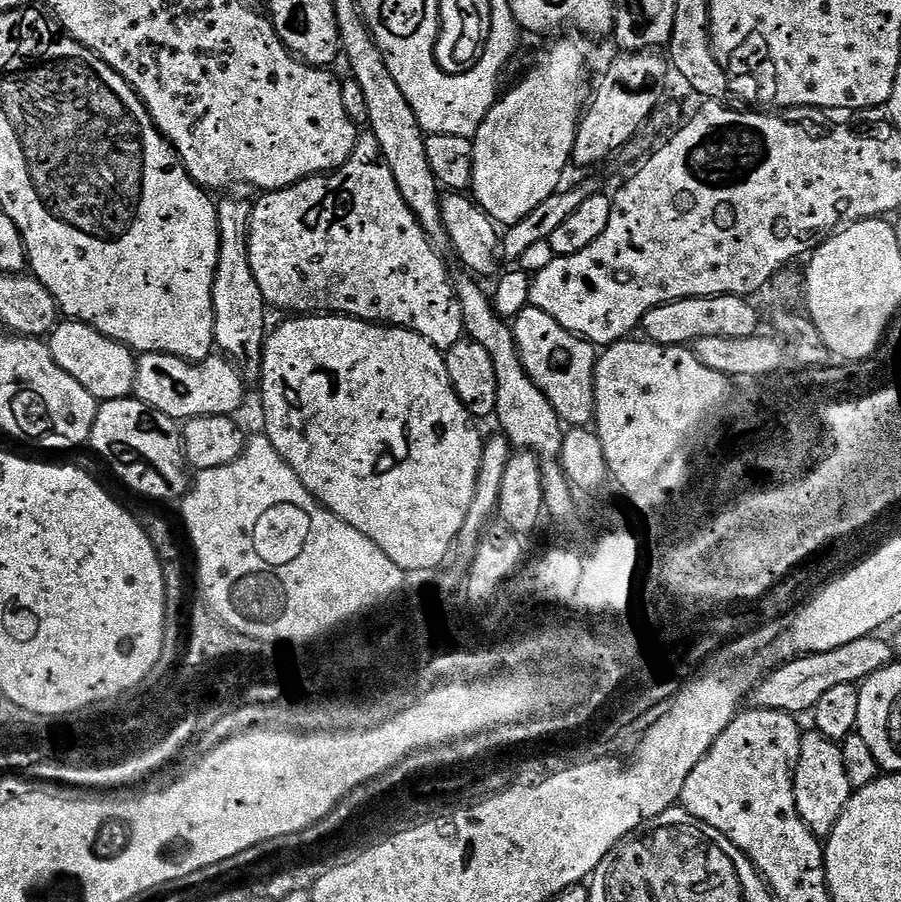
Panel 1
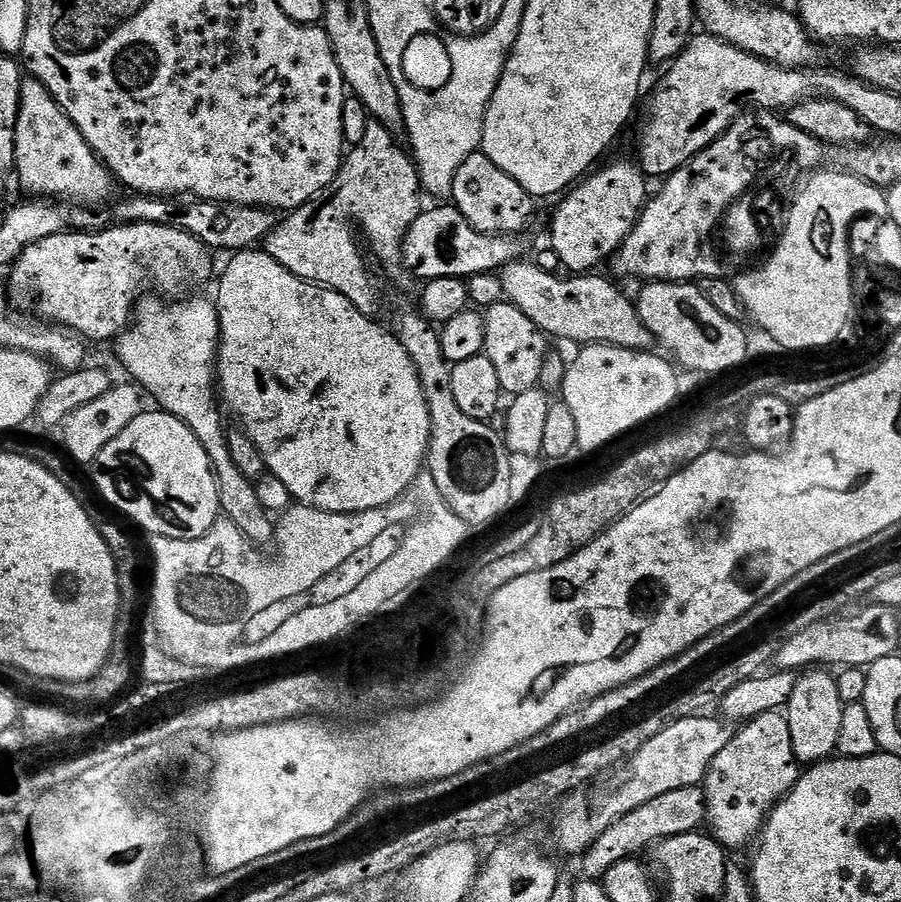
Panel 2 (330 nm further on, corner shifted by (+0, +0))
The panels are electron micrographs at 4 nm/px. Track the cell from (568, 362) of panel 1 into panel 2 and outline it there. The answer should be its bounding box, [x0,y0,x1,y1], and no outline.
[483,302,550,394]

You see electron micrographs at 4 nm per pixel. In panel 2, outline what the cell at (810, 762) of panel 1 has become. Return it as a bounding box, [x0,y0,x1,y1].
[786,670,845,766]

